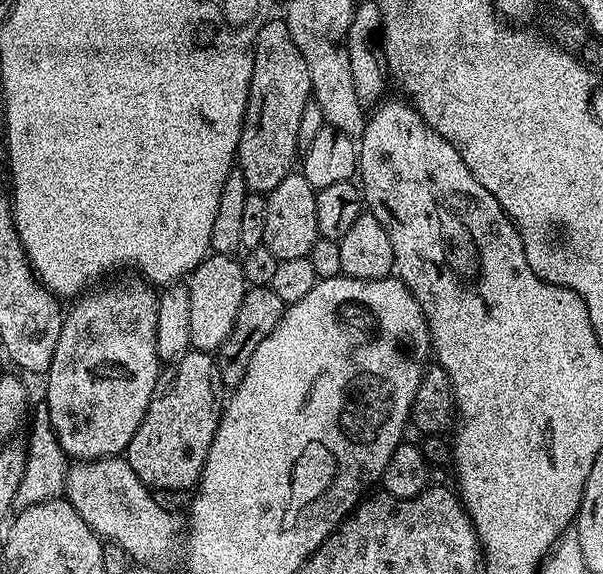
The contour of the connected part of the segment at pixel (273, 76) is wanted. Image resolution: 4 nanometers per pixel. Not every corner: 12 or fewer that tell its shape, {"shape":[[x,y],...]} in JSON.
{"shape":[[282,17],[257,32],[237,169],[268,195],[312,101]]}

